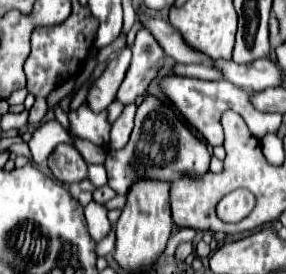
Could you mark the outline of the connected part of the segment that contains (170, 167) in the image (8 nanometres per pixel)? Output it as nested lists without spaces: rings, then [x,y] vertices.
[[[146,96],[144,102],[138,106],[136,110],[136,118],[134,118],[134,130],[130,134],[128,144],[122,150],[112,150],[108,152],[108,164],[104,162],[106,170],[108,170],[108,186],[112,190],[116,190],[116,194],[128,194],[128,190],[132,188],[134,182],[138,182],[140,178],[148,178],[148,180],[160,180],[160,182],[174,182],[182,176],[194,176],[200,178],[208,172],[208,162],[210,162],[210,152],[206,150],[206,144],[202,144],[188,126],[184,126],[176,116],[170,104],[162,102],[156,96]]]

